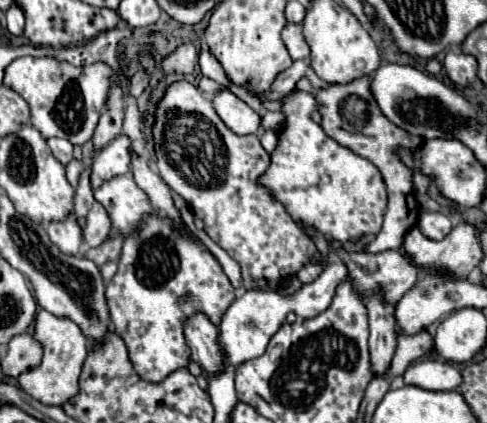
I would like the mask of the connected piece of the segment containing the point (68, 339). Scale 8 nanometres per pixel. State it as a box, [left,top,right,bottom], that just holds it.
[19,312,87,406]

